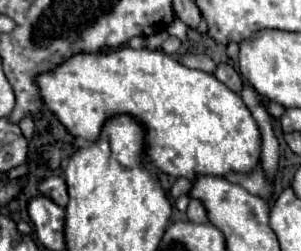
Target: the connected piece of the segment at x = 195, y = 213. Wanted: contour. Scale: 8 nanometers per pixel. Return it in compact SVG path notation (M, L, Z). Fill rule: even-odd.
M191 199L191 201L189 201L187 217L189 217L189 221L193 221L193 223L209 223L207 211L205 211L205 207L203 207L203 203L201 203L199 199Z

